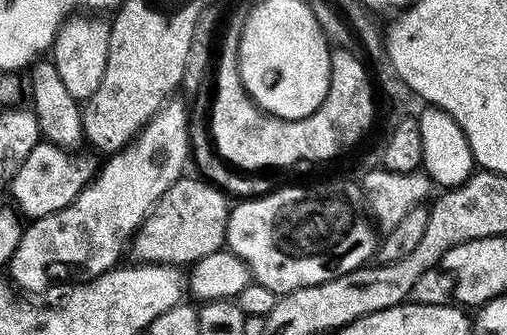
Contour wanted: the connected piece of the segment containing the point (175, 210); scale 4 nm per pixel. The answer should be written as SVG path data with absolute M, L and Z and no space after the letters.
M201 177L190 178L177 179L135 232L132 251L138 263L166 263L182 269L208 257L208 253L223 250L231 208L228 196Z

